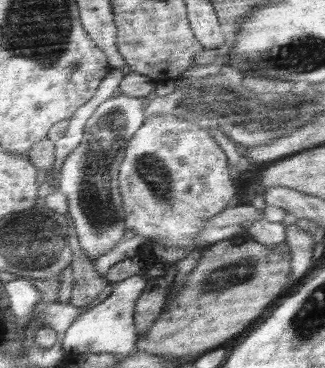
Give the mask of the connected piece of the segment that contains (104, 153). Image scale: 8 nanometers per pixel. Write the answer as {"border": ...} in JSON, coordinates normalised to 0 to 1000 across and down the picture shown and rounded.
{"border":[[[369,258],[308,280],[265,332],[249,389],[209,421],[178,473],[178,516],[203,535],[258,693],[295,709],[382,644],[388,609],[375,524],[366,519],[366,454],[394,383],[446,329],[437,266]]]}

